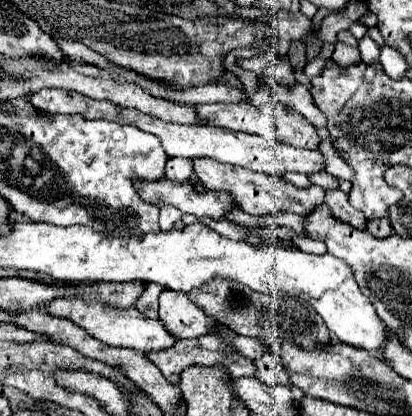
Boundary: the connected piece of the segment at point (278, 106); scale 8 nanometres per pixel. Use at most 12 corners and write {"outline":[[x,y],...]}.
{"outline":[[275,103],[275,137],[317,149],[317,129],[285,103]]}

